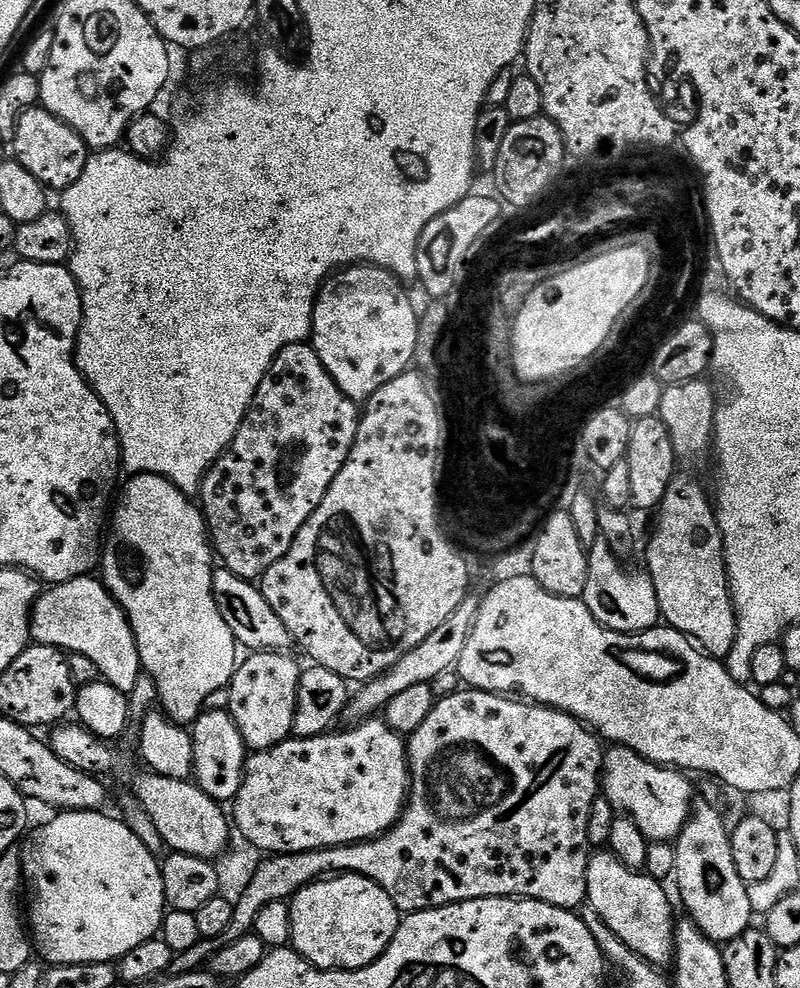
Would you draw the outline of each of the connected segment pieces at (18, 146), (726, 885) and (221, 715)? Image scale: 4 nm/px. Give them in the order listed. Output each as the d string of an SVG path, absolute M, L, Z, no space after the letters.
M43 106L31 108L20 115L18 130L14 130L14 138L10 142L10 152L19 164L34 174L34 178L38 178L38 182L56 194L73 188L74 182L82 178L90 155L88 143L70 125L62 122L62 118L50 114L50 110Z
M716 782L704 783L708 784L701 788L699 785L687 826L674 841L678 854L674 884L680 887L680 900L691 920L711 940L727 942L748 931L754 913L750 906L748 885L734 867L729 825L724 825L724 816L720 813L721 785Z
M227 710L208 711L201 711L196 723L190 728L194 742L192 776L194 783L206 794L210 794L210 798L221 802L232 802L235 801L242 786L244 763L249 758L250 749L242 738L242 730L238 730L234 718Z

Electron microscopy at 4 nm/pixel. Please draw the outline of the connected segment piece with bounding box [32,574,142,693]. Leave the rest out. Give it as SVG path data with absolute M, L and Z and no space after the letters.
M95 575L79 576L70 582L51 585L47 590L41 591L32 606L32 639L37 644L54 646L65 654L86 655L100 671L104 681L118 690L130 693L137 685L142 673L140 655L128 615L122 610L120 603L115 600L104 587L103 579Z

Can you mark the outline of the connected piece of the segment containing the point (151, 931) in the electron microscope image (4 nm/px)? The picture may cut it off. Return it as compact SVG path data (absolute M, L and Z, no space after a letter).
M61 811L53 820L48 820L32 837L29 835L22 844L22 859L24 862L24 880L26 888L32 891L32 920L30 916L30 936L38 949L38 956L49 960L49 965L57 964L93 964L94 962L119 961L120 957L130 954L134 946L142 946L142 942L153 939L159 933L161 924L164 923L166 901L164 887L162 886L162 874L160 873L161 861L142 844L138 835L131 832L124 821L115 816L107 816L107 811L94 812L66 812Z

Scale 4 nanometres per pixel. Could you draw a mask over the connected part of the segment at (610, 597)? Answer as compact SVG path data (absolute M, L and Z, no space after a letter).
M602 538L588 548L588 573L582 599L597 622L615 632L645 632L657 627L662 620L651 576L644 570L631 572Z

